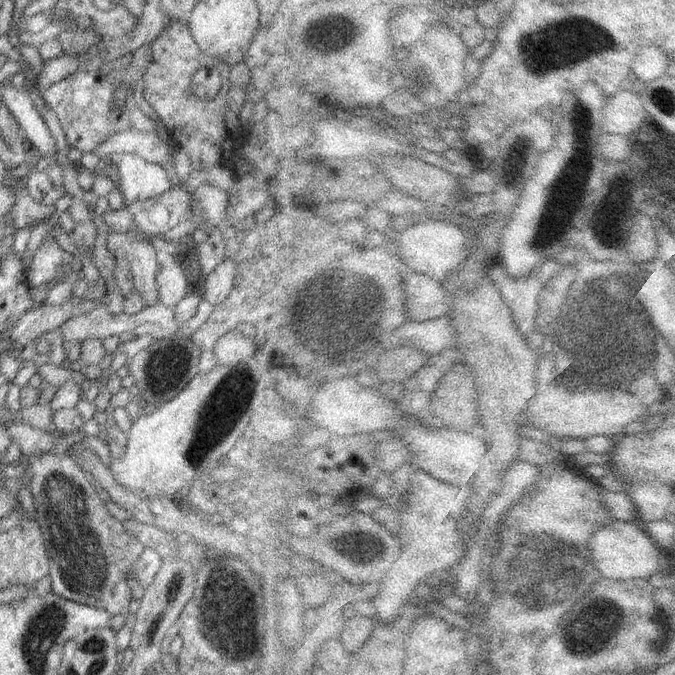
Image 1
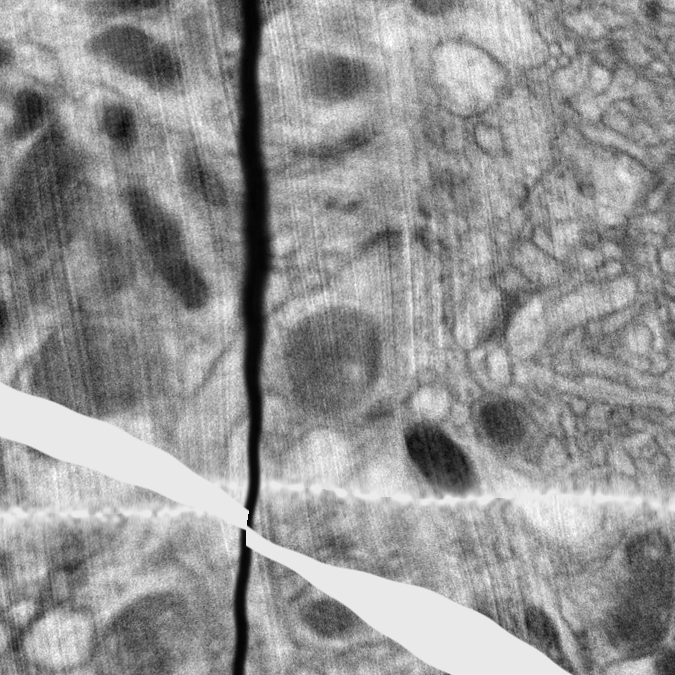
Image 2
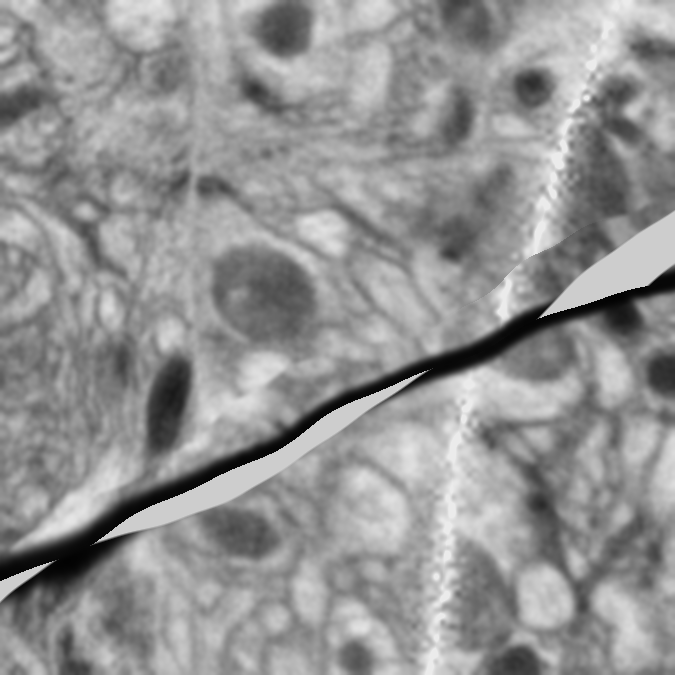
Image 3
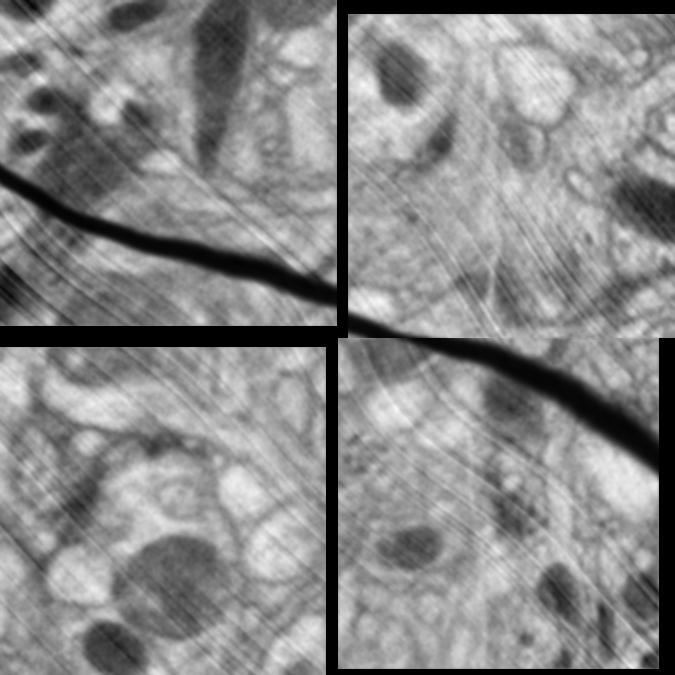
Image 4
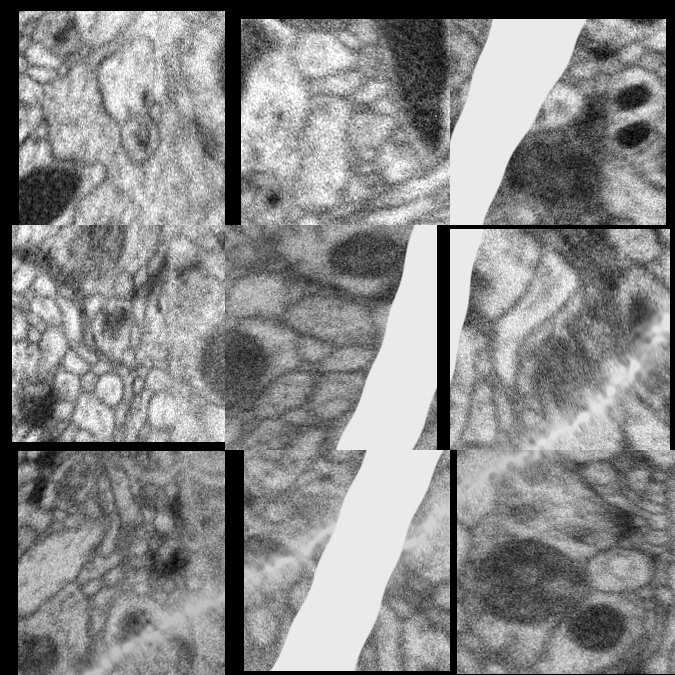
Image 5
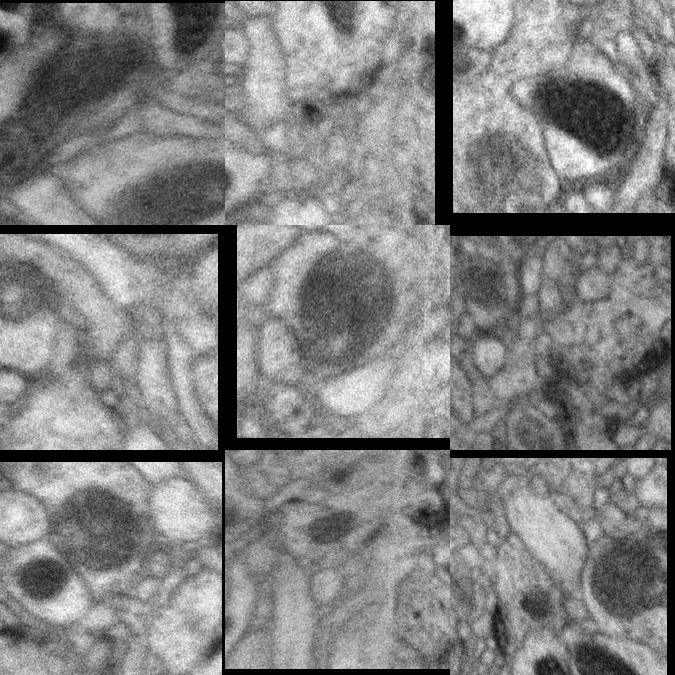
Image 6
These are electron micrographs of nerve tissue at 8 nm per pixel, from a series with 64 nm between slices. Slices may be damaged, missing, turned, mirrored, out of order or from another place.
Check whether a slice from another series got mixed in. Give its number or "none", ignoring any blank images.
none

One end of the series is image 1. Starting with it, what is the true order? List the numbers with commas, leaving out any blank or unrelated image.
1, 2, 3, 4, 5, 6

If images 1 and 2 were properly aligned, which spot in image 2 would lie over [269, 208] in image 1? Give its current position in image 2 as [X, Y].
[427, 238]

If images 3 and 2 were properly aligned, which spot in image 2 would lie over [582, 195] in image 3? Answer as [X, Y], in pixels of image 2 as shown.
[49, 206]

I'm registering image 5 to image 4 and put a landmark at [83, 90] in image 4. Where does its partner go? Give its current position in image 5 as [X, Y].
[587, 95]

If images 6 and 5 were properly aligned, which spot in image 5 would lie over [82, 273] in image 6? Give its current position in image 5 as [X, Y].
[529, 356]

